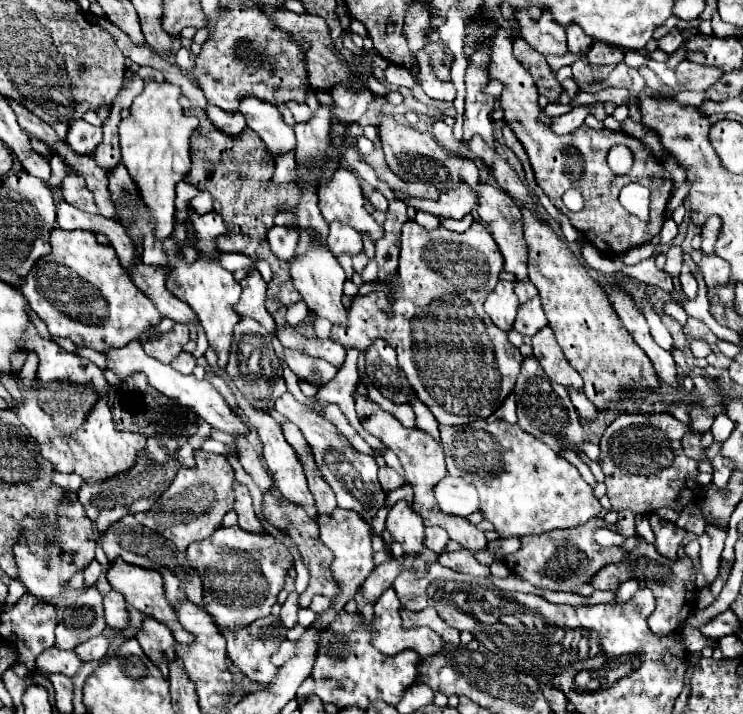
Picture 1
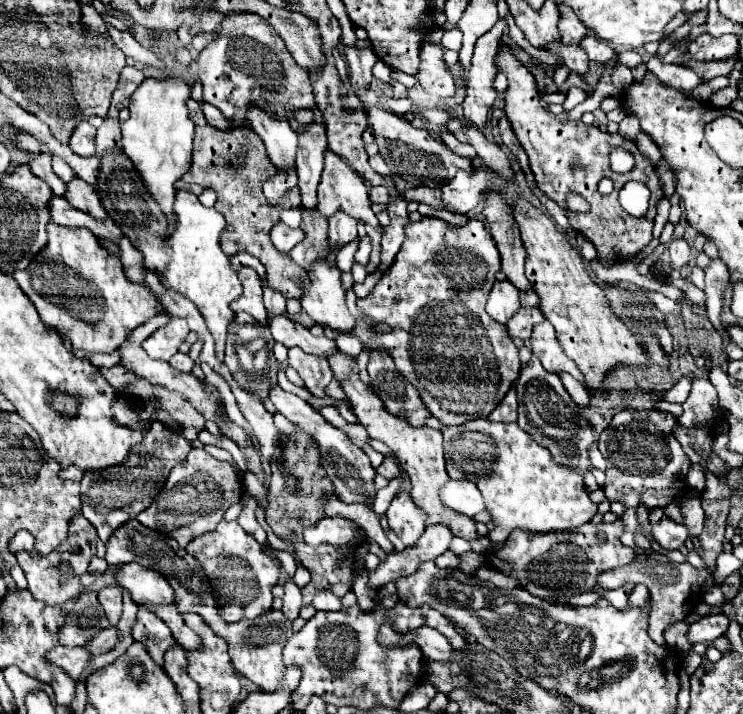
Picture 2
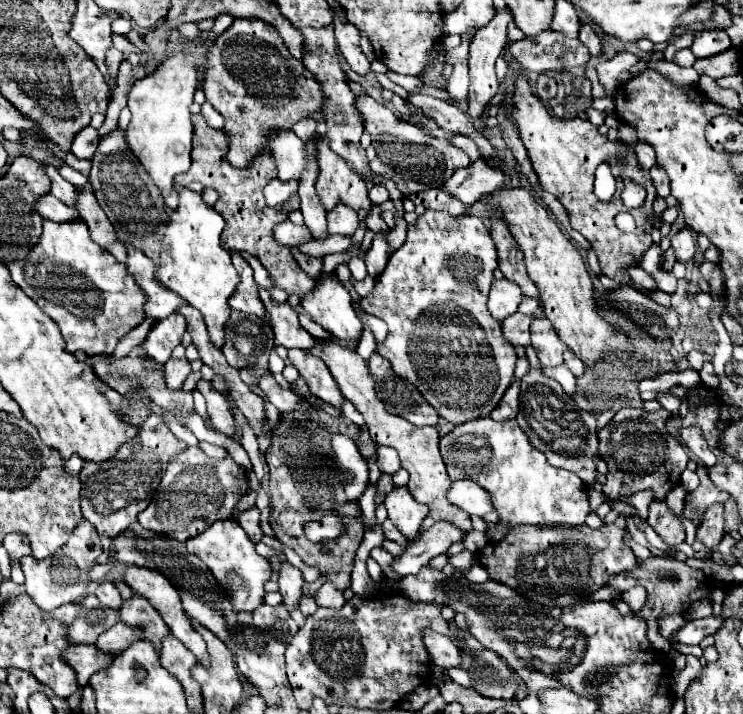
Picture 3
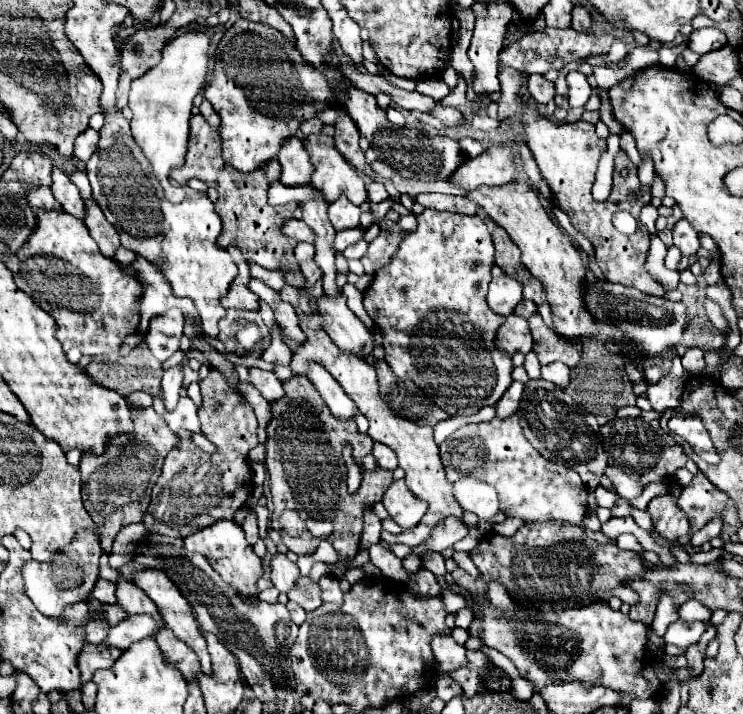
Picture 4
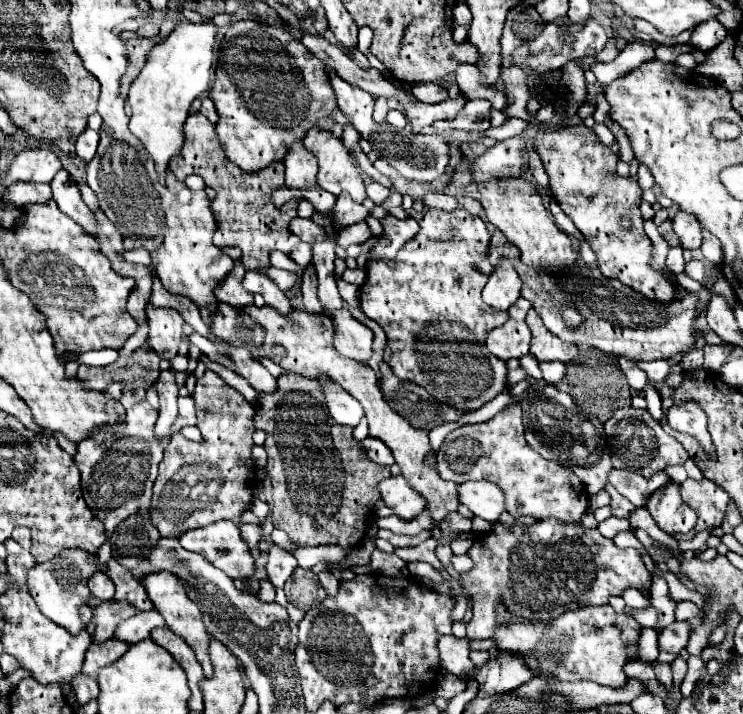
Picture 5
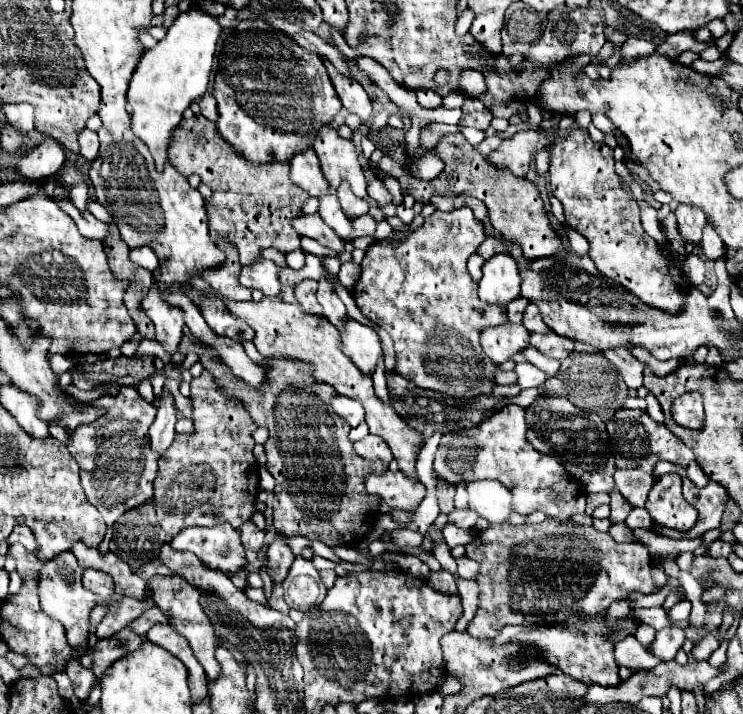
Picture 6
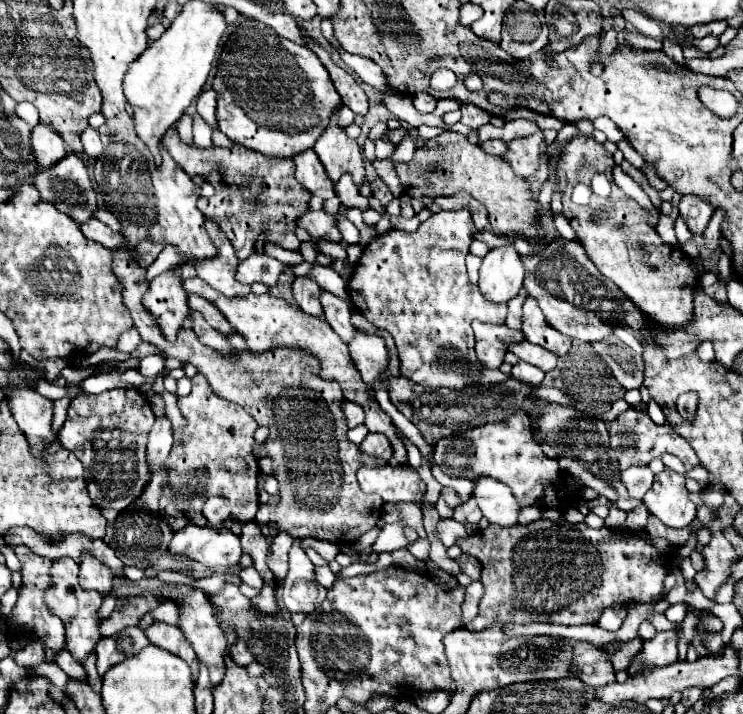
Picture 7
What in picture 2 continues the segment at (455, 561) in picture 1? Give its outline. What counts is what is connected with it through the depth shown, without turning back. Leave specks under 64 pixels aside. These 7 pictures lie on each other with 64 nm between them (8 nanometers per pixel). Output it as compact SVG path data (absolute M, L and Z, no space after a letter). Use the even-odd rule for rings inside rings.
M444 552L444 554L440 554L434 562L436 562L438 568L446 568L446 566L458 568L458 556L456 556L454 552Z

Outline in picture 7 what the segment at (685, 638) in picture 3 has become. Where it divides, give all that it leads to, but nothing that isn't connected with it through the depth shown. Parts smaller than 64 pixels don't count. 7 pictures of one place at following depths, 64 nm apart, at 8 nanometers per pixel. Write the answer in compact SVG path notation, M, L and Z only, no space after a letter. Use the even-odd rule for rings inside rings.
M674 630L658 632L656 638L646 640L642 650L636 654L636 658L626 670L628 678L636 678L638 674L644 674L646 670L662 668L662 666L678 662L676 644L678 644L678 636L674 634Z

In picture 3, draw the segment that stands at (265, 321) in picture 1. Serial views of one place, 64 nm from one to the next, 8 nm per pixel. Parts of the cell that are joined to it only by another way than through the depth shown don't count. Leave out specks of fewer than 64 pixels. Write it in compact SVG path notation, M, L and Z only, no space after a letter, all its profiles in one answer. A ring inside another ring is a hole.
M238 262L238 274L240 274L240 284L232 294L232 298L228 298L230 308L262 318L264 304L260 304L260 296L256 292L256 282L252 278L252 268L248 266L248 262Z

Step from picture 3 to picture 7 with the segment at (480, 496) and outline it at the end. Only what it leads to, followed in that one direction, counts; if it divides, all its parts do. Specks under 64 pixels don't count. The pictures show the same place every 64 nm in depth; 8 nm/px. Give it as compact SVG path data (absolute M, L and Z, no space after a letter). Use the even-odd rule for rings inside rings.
M480 478L476 480L474 496L478 500L482 514L490 524L496 524L502 528L518 526L520 506L516 496L506 484L500 484L498 480L492 480L492 478Z

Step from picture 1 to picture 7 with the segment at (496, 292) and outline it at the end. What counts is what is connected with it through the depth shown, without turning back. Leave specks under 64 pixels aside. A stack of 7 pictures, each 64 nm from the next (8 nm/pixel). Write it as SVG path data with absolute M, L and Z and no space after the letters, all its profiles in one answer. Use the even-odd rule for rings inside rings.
M514 244L492 248L480 266L480 292L494 302L508 302L514 298L524 280L524 264Z

